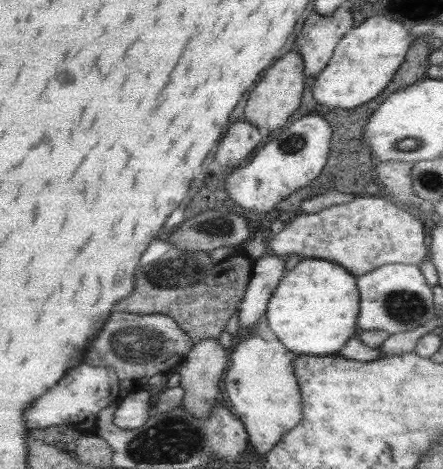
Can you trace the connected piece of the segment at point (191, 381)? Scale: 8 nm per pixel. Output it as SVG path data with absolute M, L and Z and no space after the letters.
M206 338L194 343L192 352L174 371L181 378L181 388L186 392L183 405L193 416L204 420L210 414L211 404L215 402L215 396L219 394L219 376L227 364L227 351L218 343L218 338Z

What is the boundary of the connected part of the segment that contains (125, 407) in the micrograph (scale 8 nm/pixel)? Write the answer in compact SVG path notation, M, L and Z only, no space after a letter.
M140 388L137 391L129 391L116 408L114 421L117 426L125 430L141 428L151 417L153 396Z

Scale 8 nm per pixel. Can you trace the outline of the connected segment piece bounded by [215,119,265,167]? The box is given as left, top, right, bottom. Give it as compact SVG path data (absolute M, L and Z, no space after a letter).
M246 120L235 122L229 126L229 134L221 138L221 146L215 150L215 162L221 166L237 167L259 144L265 136L259 136L261 132Z

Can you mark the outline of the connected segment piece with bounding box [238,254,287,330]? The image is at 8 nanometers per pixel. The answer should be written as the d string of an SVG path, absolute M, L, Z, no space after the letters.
M266 254L253 261L251 278L238 310L240 330L253 328L257 319L265 315L273 288L277 286L285 272L285 261L287 261L285 257Z

